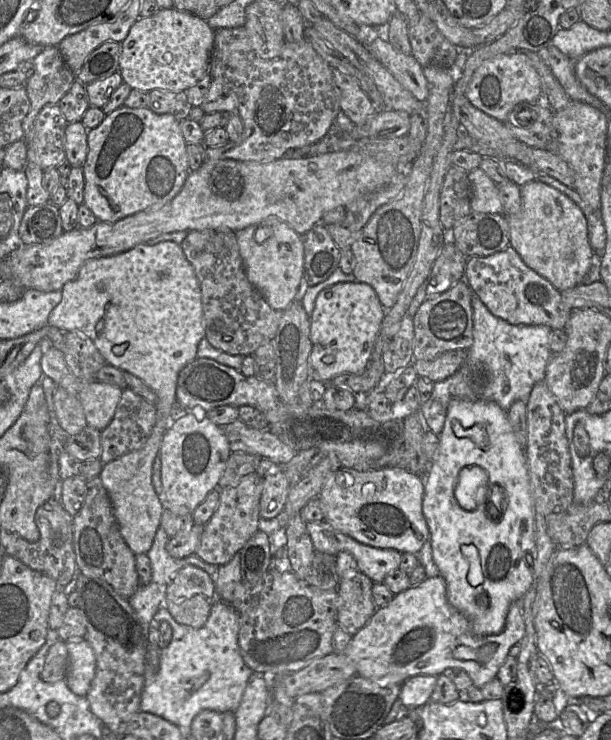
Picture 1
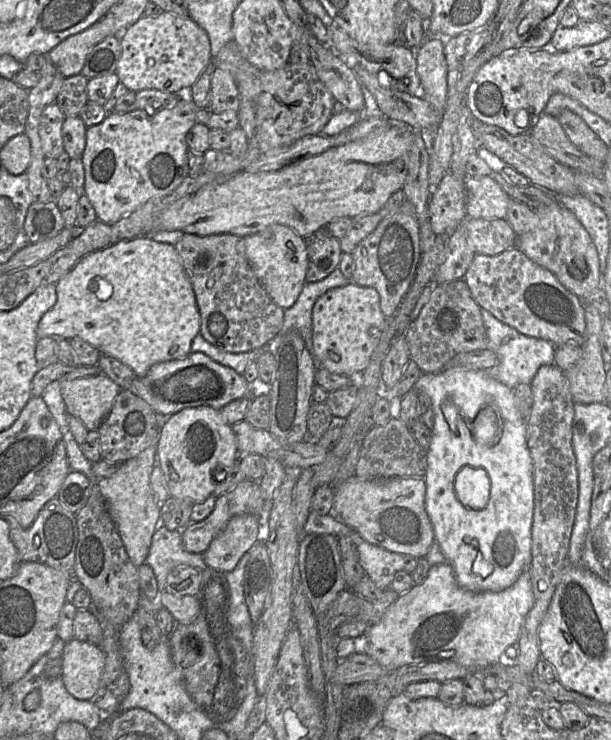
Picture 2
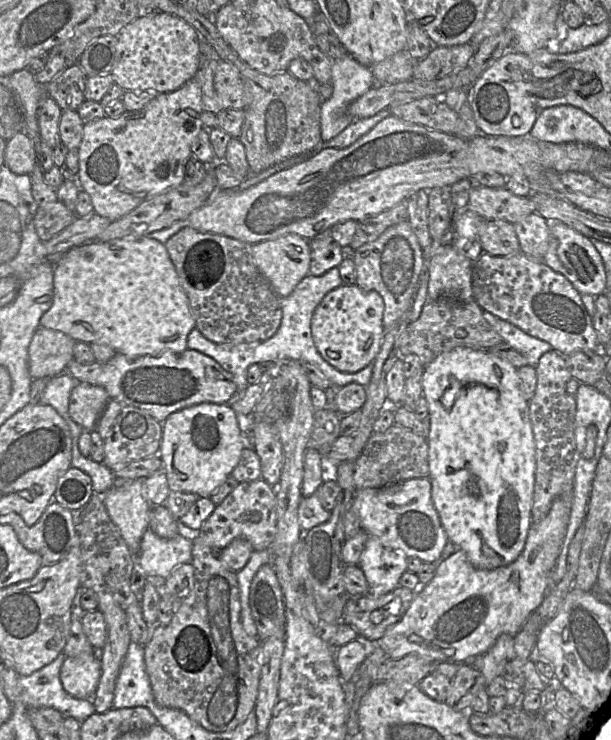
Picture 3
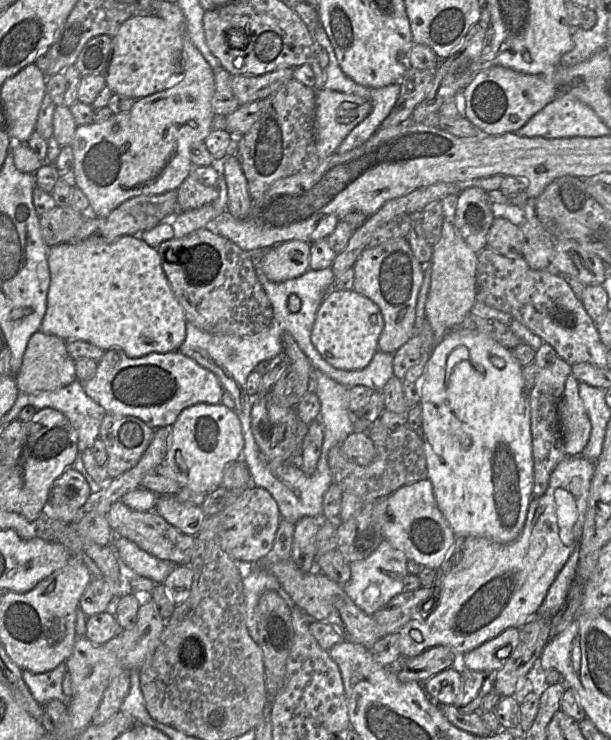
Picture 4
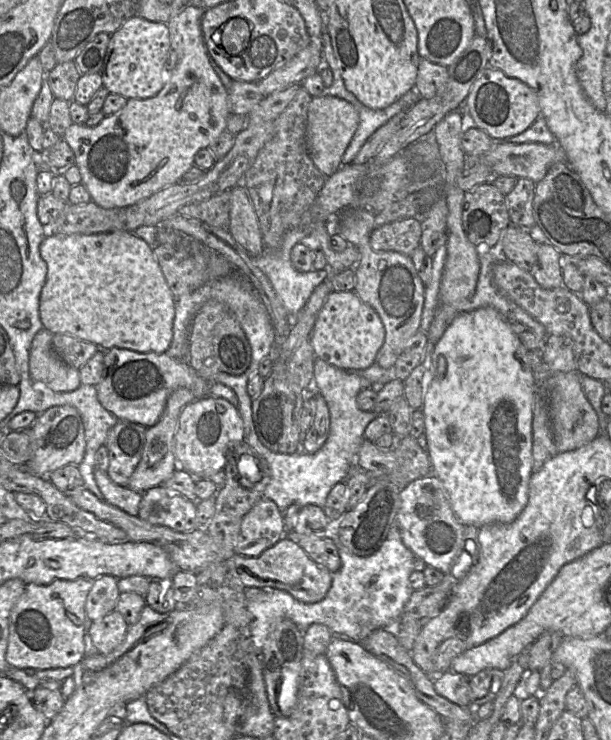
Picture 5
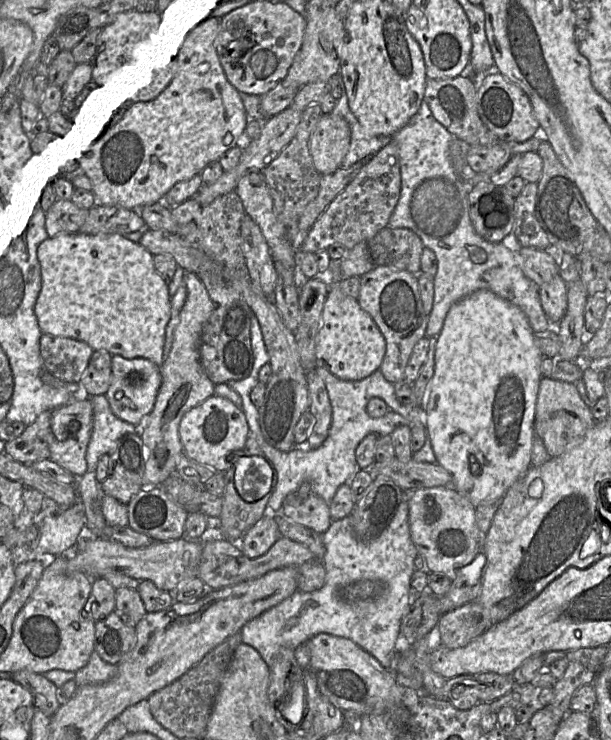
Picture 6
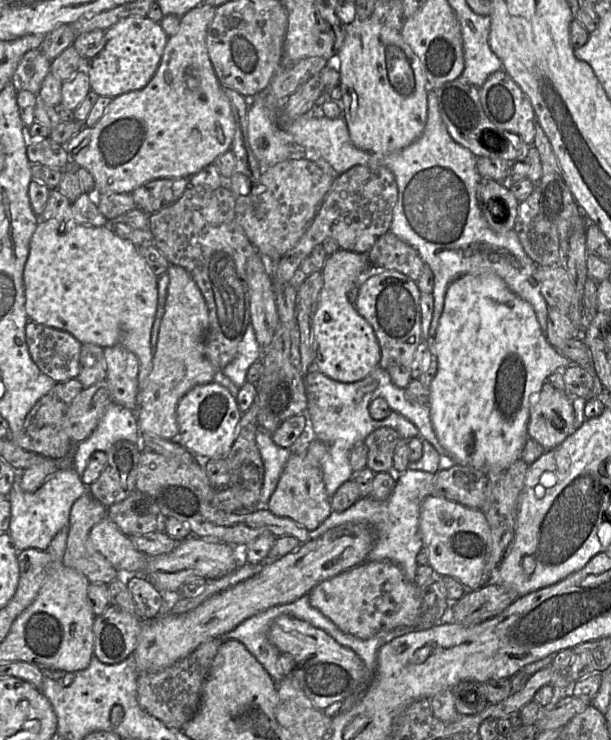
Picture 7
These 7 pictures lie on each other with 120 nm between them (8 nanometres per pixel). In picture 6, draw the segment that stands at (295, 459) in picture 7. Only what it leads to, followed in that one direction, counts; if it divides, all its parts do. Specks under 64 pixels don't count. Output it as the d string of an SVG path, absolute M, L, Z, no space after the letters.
M310 493L298 505L284 503L279 514L318 534L323 534L332 522L327 503L313 493Z

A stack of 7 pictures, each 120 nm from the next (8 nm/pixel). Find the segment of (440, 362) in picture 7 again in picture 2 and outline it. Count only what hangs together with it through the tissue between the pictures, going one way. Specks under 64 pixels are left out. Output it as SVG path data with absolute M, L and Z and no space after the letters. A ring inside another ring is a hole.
M447 366L443 370L434 373L422 373L415 382L417 393L426 393L431 399L431 408L434 412L434 427L432 438L427 452L427 471L425 474L426 494L425 509L432 523L435 542L438 543L442 553L454 570L458 585L472 592L498 592L510 587L528 569L531 560L532 544L532 523L534 513L534 475L533 461L527 444L527 423L523 420L521 413L516 406L513 389L500 381L491 378L486 371L466 369L459 366ZM466 466L483 468L490 480L490 495L486 506L480 510L473 510L465 507L457 498L454 481L459 470Z

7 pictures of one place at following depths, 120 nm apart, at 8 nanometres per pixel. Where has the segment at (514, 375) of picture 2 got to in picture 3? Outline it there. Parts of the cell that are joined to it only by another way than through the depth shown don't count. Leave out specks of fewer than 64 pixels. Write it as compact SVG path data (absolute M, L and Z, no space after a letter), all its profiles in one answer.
M483 310L483 317L503 338L505 343L526 358L530 366L536 368L540 357L553 349L549 343L525 333L514 324L502 320L488 311Z

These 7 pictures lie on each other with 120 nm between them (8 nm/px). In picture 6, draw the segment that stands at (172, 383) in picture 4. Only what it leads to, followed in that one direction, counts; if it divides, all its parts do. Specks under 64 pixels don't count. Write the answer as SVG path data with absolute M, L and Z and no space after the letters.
M108 352L107 376L101 393L108 411L117 418L137 425L149 407L160 384L160 363L151 362L140 355L123 356Z

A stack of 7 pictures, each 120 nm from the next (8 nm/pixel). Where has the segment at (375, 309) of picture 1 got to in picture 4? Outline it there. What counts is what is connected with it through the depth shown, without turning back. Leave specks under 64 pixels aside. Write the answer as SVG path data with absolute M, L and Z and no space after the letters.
M332 289L322 300L313 323L311 342L321 357L340 370L364 369L378 350L378 339L384 328L379 306L352 290Z

